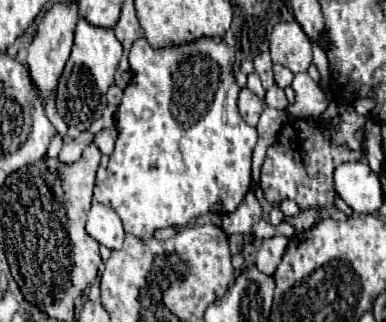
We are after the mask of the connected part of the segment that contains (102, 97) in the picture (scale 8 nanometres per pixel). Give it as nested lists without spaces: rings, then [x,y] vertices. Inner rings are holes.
[[[80,18],[76,24],[76,36],[72,54],[66,62],[66,68],[58,82],[58,114],[70,128],[86,130],[94,120],[102,118],[106,108],[106,90],[114,82],[114,72],[122,56],[122,44],[114,36],[112,28],[92,26],[86,18]]]

